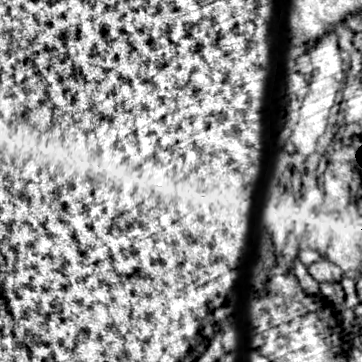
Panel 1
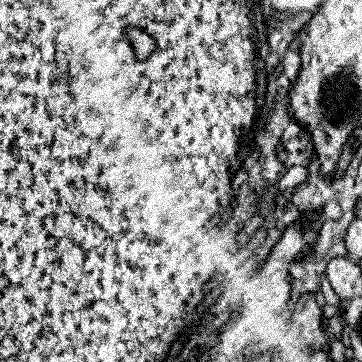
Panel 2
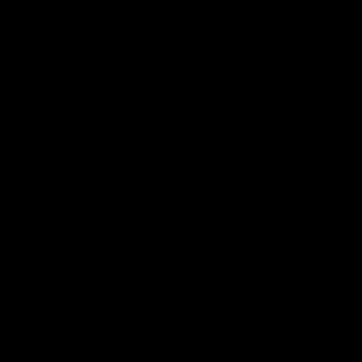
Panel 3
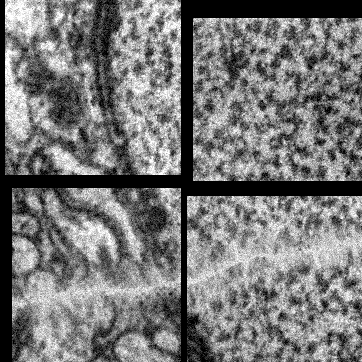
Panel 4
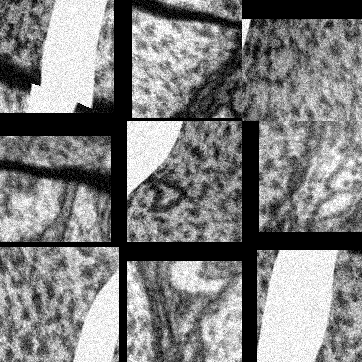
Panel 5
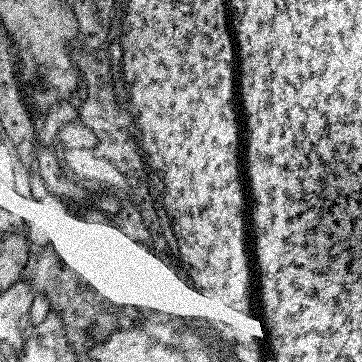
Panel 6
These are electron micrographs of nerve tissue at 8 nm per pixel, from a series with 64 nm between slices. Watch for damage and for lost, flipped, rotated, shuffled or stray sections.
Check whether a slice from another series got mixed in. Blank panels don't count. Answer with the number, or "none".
none

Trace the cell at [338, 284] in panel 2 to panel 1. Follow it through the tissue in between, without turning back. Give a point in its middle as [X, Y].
[324, 272]

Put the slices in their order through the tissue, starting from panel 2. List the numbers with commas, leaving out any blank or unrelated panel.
2, 5, 6, 4, 1

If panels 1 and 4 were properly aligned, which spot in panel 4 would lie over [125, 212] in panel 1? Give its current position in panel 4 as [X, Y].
[277, 224]

